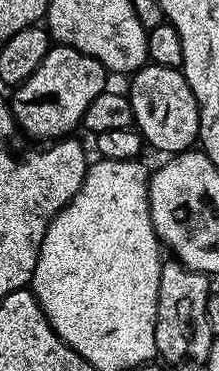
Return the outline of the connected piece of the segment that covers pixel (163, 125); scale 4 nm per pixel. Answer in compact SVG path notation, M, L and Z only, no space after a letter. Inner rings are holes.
M147 65L135 71L129 83L134 121L149 146L151 143L158 151L177 153L189 151L199 142L198 102L179 68Z

